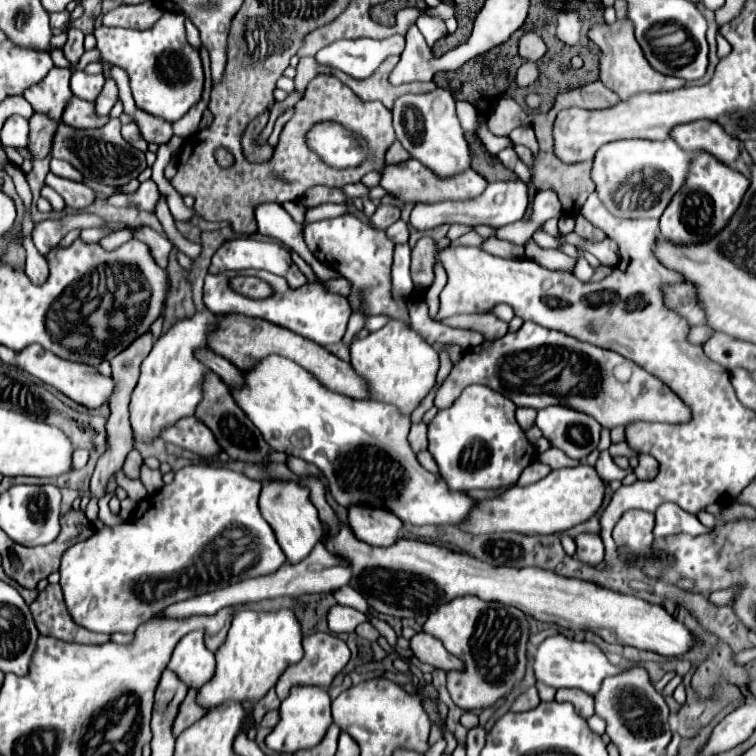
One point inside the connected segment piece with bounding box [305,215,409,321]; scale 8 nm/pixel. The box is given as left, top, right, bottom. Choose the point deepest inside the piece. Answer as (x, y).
(361, 253)

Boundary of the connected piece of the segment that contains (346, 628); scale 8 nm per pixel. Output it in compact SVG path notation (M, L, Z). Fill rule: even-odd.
M343 605L331 607L327 619L329 619L331 633L351 633L351 631L355 631L355 627L359 623L369 621L369 617L365 613L351 609L351 607L343 607Z

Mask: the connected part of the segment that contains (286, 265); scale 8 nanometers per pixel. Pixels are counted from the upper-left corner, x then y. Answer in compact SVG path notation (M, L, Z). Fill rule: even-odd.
M231 239L225 241L213 255L211 273L239 271L239 269L265 269L281 275L289 281L289 287L297 289L307 283L306 277L289 257L289 249L273 241L257 239Z

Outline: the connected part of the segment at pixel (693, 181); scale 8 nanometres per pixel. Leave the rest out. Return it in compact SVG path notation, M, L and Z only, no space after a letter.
M695 153L691 161L691 171L687 171L687 179L683 189L675 193L667 209L659 219L659 231L665 239L673 243L699 243L713 237L717 231L725 227L729 217L739 207L745 191L749 187L749 179L733 167L719 163L713 155Z

